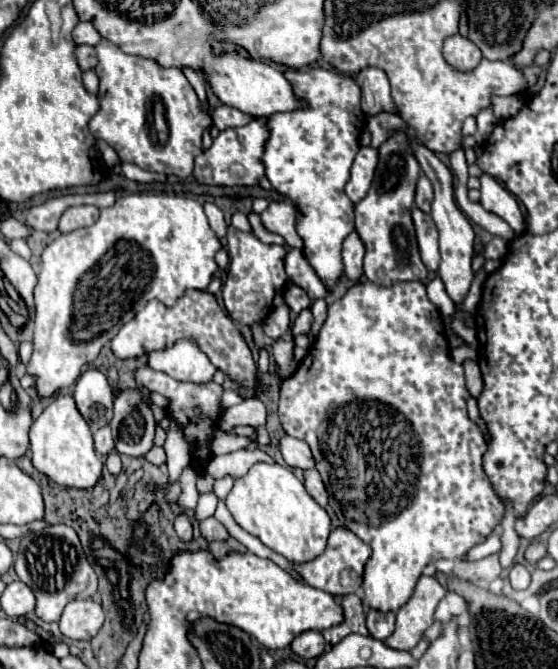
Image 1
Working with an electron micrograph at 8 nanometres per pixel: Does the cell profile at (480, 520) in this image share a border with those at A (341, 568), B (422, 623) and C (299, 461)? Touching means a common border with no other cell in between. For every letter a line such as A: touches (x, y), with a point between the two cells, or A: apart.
A: touches (368, 557)
B: touches (411, 594)
C: touches (306, 444)

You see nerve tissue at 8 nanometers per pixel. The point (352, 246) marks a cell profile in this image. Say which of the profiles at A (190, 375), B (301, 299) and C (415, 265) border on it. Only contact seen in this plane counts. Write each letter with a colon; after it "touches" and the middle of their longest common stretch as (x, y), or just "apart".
A: apart
B: apart
C: touches (364, 251)

